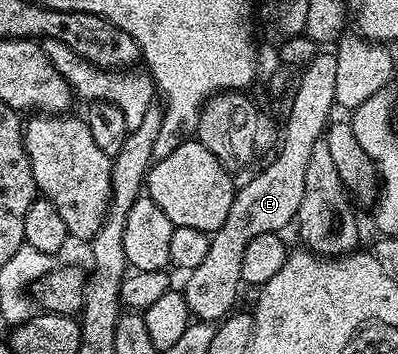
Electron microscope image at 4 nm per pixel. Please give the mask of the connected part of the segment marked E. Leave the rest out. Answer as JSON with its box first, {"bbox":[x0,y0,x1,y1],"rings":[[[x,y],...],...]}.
{"bbox":[182,49,336,323],"rings":[[[329,49],[316,52],[314,59],[302,70],[295,102],[283,121],[285,127],[281,139],[281,149],[277,157],[261,173],[236,190],[233,204],[229,209],[229,216],[218,231],[212,234],[209,252],[205,255],[204,262],[188,272],[182,295],[196,320],[217,323],[228,316],[234,310],[235,306],[233,305],[239,289],[241,290],[243,280],[241,275],[242,256],[250,240],[255,239],[259,234],[282,232],[283,227],[288,224],[291,225],[296,220],[298,209],[303,201],[307,164],[309,164],[313,149],[322,138],[330,122],[329,115],[332,109],[335,109],[336,57],[336,52]]]}

